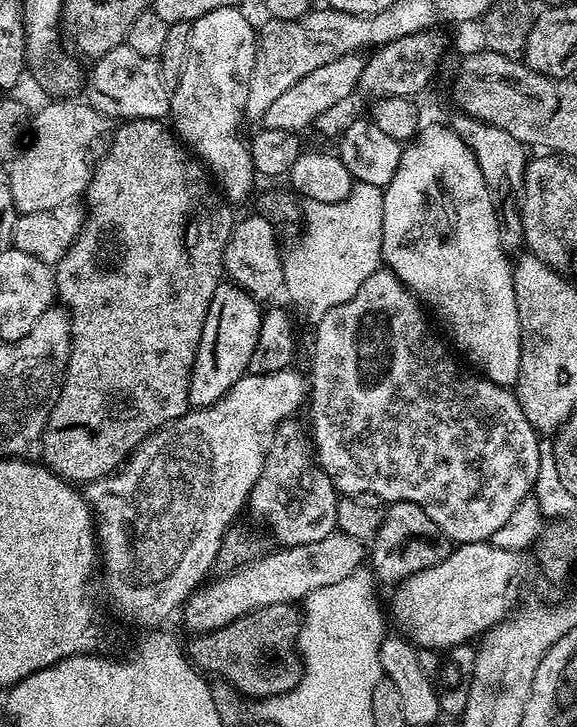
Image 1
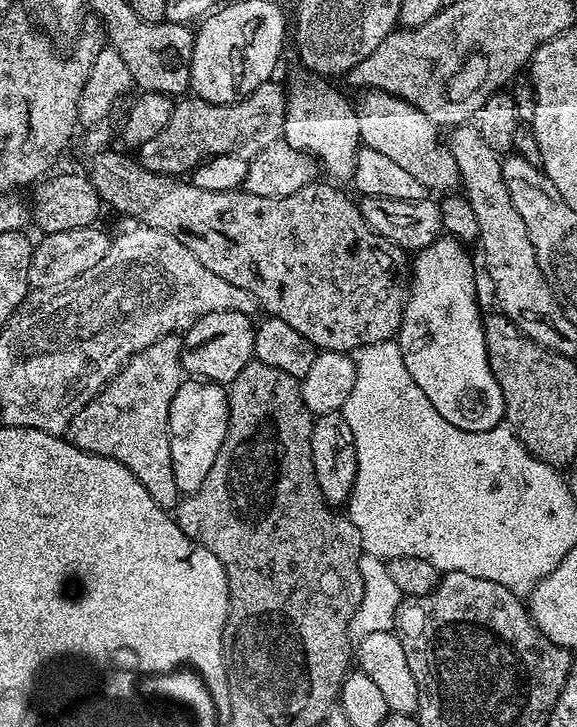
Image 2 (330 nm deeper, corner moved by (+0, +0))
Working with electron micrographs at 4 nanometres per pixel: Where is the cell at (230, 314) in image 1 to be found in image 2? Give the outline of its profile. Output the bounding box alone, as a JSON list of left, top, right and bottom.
[168,378,228,494]

